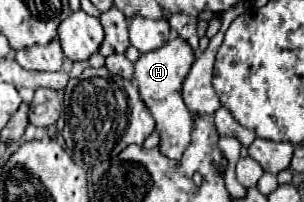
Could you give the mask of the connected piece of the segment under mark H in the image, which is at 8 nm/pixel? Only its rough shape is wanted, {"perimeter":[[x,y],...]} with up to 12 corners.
{"perimeter":[[170,38],[134,64],[140,98],[156,120],[158,150],[180,160],[194,116],[182,82],[194,64]]}

